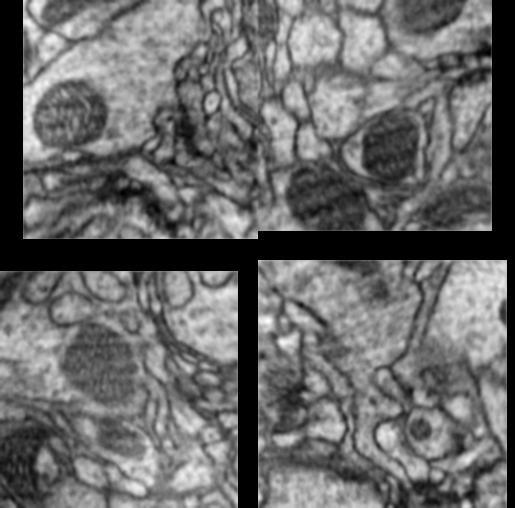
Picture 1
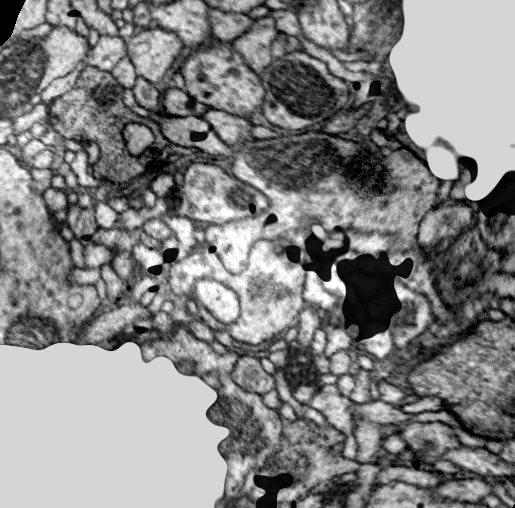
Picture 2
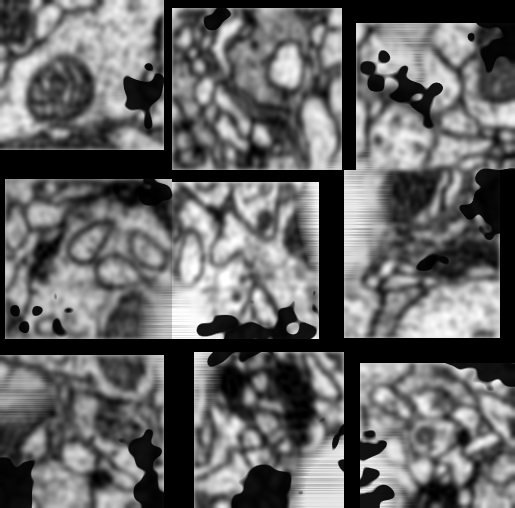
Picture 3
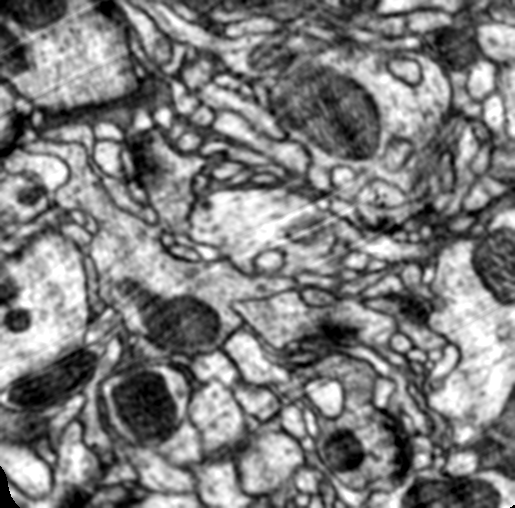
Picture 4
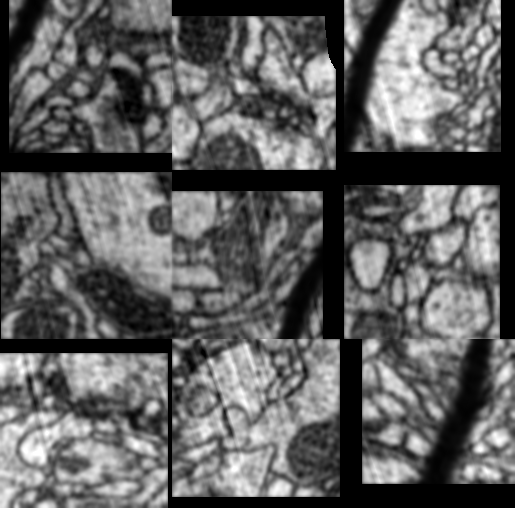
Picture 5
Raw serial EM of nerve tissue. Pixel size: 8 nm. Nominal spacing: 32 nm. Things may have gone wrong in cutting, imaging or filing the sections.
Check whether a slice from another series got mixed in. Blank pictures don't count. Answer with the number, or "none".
none

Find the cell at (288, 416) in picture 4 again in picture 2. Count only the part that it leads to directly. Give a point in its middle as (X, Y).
(146, 94)

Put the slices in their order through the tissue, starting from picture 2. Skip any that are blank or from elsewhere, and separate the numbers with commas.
2, 3, 1, 5, 4

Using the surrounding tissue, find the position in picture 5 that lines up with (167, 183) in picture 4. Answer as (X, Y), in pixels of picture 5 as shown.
(114, 123)

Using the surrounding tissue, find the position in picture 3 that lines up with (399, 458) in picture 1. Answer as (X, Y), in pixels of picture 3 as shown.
(405, 466)

